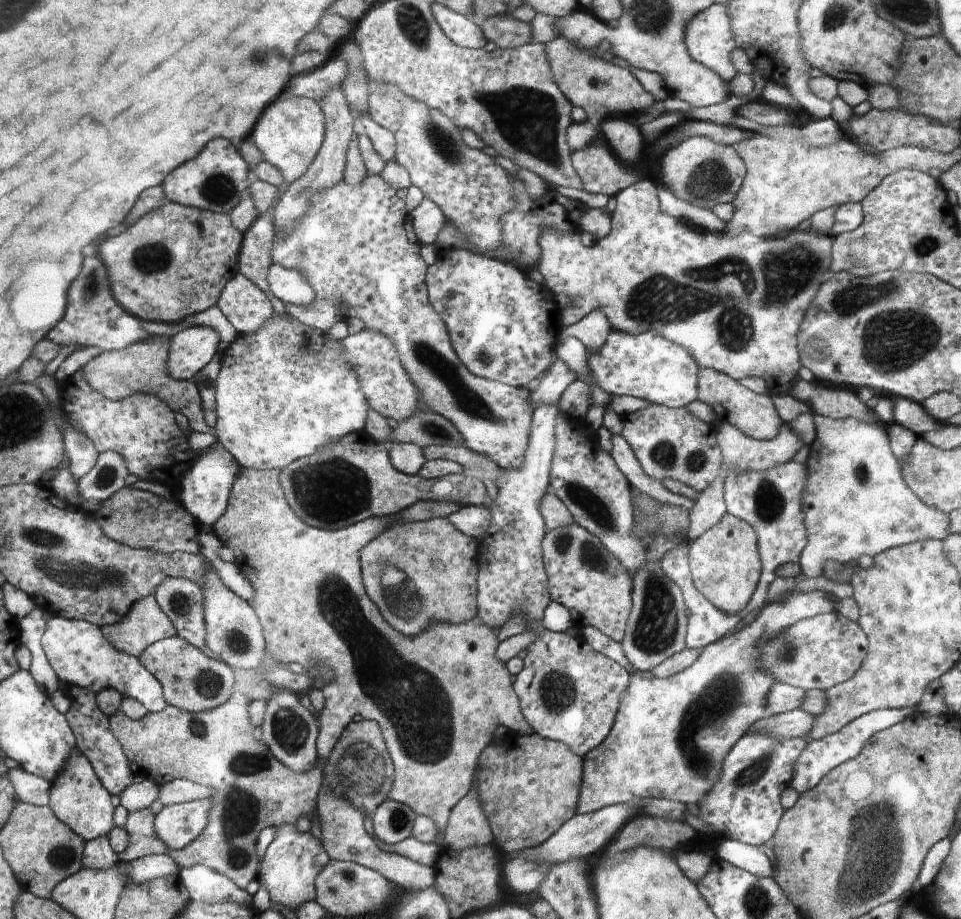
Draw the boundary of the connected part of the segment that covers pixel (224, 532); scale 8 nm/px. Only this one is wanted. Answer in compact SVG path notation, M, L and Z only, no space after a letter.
M242 468L234 487L229 511L214 526L215 532L223 542L228 547L236 550L236 562L240 565L240 572L243 572L245 577L250 579L250 582L255 588L257 598L252 603L252 606L255 606L255 613L262 621L263 635L266 638L269 660L274 663L276 662L276 664L283 664L284 666L298 663L310 672L310 674L313 674L316 669L332 669L334 671L335 677L333 680L321 690L325 696L325 705L319 713L321 730L319 734L320 760L322 762L328 760L335 742L338 742L343 730L348 726L348 723L352 722L352 717L356 716L356 714L360 714L363 719L380 722L380 726L384 726L384 738L388 738L388 750L392 750L392 758L396 758L396 790L391 790L390 799L408 805L415 811L416 816L425 816L433 819L437 826L442 828L442 836L434 842L441 847L445 826L450 820L451 810L470 792L471 786L473 785L472 774L474 774L474 768L476 768L476 760L478 760L480 752L492 740L492 734L494 734L498 726L504 725L509 732L517 734L530 734L533 730L522 714L516 691L512 690L512 680L510 680L510 674L508 674L509 670L504 668L505 664L502 664L502 661L498 662L494 658L494 652L498 648L499 639L496 638L496 630L489 627L477 614L470 621L458 624L432 621L426 630L424 630L424 634L415 634L416 638L398 632L391 623L384 620L382 614L378 612L375 602L372 602L371 597L367 594L366 584L363 582L361 552L384 529L387 529L387 526L391 525L392 521L399 523L400 519L406 519L407 521L427 521L428 519L436 517L449 517L463 506L460 503L450 501L418 501L398 515L364 519L355 525L350 525L337 531L322 530L305 523L295 513L295 510L292 510L290 503L287 501L286 491L283 489L282 474L283 470L281 469Z

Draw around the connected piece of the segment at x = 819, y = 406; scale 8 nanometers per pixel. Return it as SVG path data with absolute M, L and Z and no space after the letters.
M800 379L800 382L796 382L796 390L791 390L790 394L795 399L808 403L813 414L831 419L857 418L867 423L883 425L887 429L887 425L882 424L878 416L858 399L858 394L842 388L822 387Z

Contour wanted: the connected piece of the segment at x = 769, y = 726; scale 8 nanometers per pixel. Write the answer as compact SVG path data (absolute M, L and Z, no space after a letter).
M800 708L792 709L758 721L752 729L764 731L780 739L805 737L814 728L817 720L815 716Z

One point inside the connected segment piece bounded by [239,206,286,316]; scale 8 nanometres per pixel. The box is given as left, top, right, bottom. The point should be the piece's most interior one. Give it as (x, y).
(255, 260)

